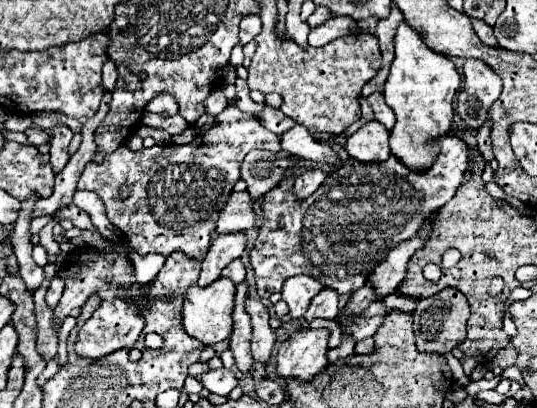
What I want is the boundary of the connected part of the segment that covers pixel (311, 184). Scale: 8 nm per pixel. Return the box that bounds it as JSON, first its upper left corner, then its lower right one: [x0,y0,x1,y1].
[294,169,328,199]

